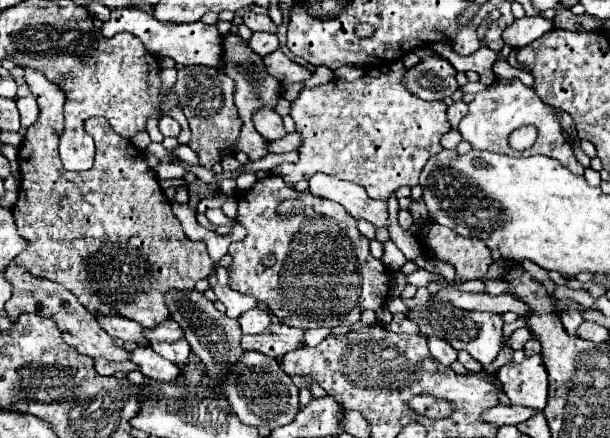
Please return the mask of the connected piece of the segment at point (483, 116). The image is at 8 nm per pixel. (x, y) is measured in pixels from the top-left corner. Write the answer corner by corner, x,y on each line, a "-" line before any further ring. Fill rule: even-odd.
512,79
510,85
504,85
498,81
488,91
476,93
476,99
470,103
470,111
460,121
458,131
462,133
462,139
472,145
472,149
494,151
494,153
504,153
504,155
512,155
512,157
530,157
530,155
540,153
540,155
560,161
568,171
572,171
576,175
584,175
584,167
574,157
572,145
566,143
566,139
562,137
556,111
550,105
542,103
542,99
534,93
534,89
526,87
520,79
-
522,125
536,125
538,139
530,149
524,149
524,151
510,149
508,137
514,129
518,129

